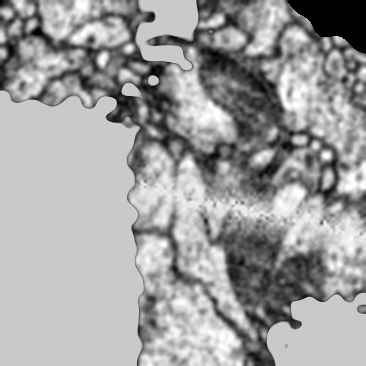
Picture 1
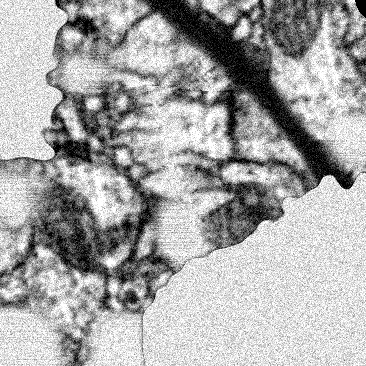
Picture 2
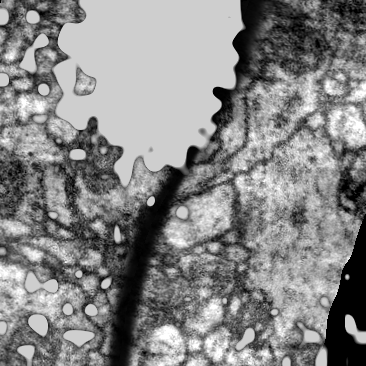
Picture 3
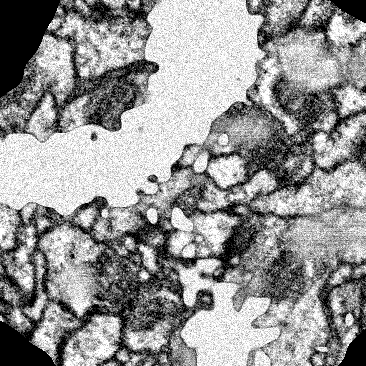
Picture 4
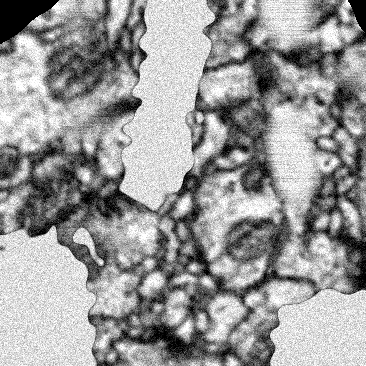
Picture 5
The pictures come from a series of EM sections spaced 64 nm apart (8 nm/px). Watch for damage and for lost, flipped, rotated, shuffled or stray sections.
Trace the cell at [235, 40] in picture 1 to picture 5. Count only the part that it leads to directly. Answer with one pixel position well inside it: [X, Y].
[225, 311]

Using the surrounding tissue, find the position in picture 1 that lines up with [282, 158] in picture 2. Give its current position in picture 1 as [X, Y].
[175, 286]

